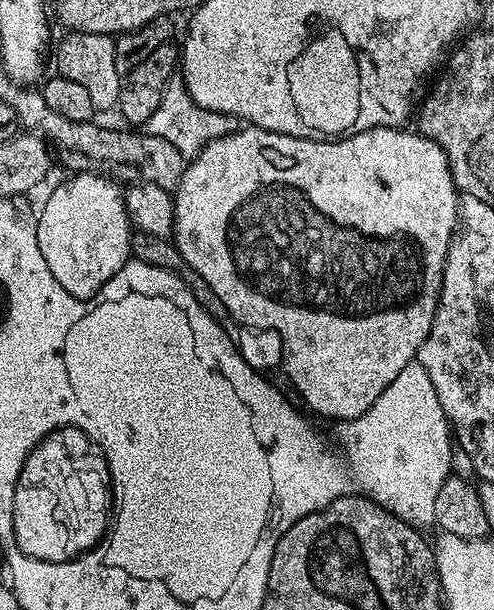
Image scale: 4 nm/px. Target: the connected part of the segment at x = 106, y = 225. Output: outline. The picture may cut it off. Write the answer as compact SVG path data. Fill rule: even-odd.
M74 174L70 176L67 182L62 182L50 195L46 198L46 203L42 206L42 211L36 214L36 240L40 244L40 256L44 256L44 260L48 260L48 268L52 272L52 276L56 276L56 280L60 280L60 288L64 288L64 292L68 292L72 296L83 300L89 300L104 288L104 284L108 284L108 280L112 280L112 276L116 276L116 272L120 272L120 268L124 268L126 262L131 261L130 239L132 237L132 227L130 224L130 216L126 211L126 196L123 187L119 185L115 179L105 174Z

